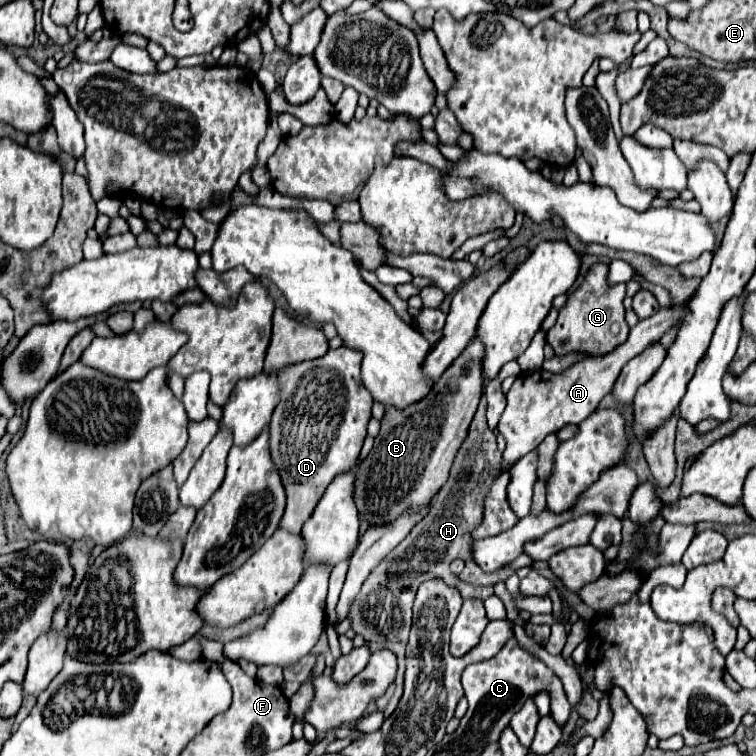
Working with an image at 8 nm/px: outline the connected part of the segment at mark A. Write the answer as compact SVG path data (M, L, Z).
M675 304L669 310L659 310L657 314L637 322L637 326L631 328L629 332L627 342L617 346L615 352L607 356L585 358L581 362L575 362L571 368L567 368L561 374L551 374L545 370L537 370L533 374L519 374L507 394L507 408L497 426L507 440L507 446L503 450L503 470L509 470L521 456L535 450L545 440L545 436L559 432L567 424L581 424L599 406L601 398L613 390L613 384L621 368L631 358L641 354L649 344L661 340L667 328L683 320L685 312L687 312L685 304L683 306Z

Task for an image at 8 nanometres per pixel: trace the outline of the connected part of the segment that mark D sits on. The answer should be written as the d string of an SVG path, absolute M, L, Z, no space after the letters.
M341 346L337 350L329 350L321 358L297 362L279 370L281 402L275 408L269 424L271 456L283 478L283 486L287 492L287 508L279 528L291 530L295 534L301 532L303 524L313 514L313 508L317 506L319 498L323 496L331 480L337 474L349 472L357 462L363 440L367 436L367 422L371 420L371 406L373 406L373 398L367 392L367 388L363 388L359 376L361 360L363 360L363 352L355 352L353 348Z

